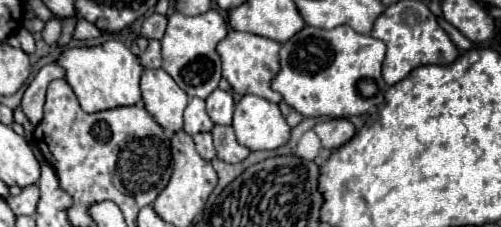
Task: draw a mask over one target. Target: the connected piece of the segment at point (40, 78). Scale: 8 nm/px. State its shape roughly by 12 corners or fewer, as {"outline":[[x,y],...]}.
{"outline":[[47,64],[23,94],[21,110],[31,124],[41,122],[45,90],[63,68]]}

